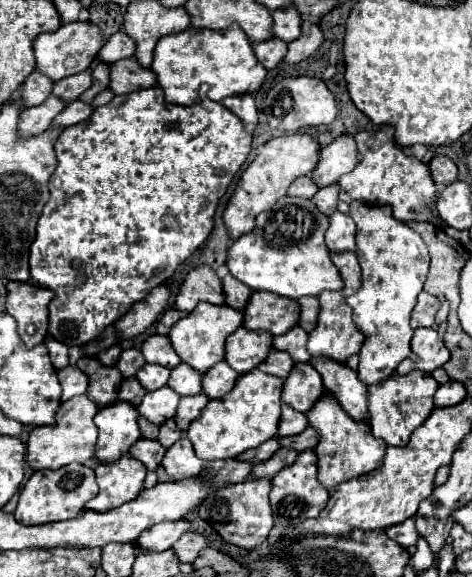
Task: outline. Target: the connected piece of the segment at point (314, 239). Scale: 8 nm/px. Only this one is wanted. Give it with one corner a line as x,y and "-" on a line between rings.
334,183
322,187
312,199
292,195
280,197
272,209
256,217
256,227
252,233
242,235
228,249
226,265
230,273
252,291
272,291
290,299
320,295
322,291
340,291
344,283
330,259
324,239
330,227
328,215
338,209
338,193
340,185

